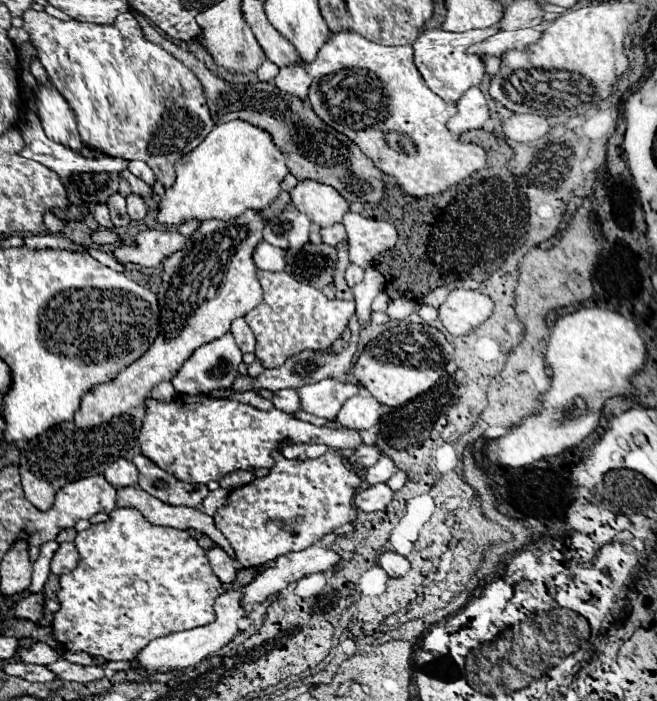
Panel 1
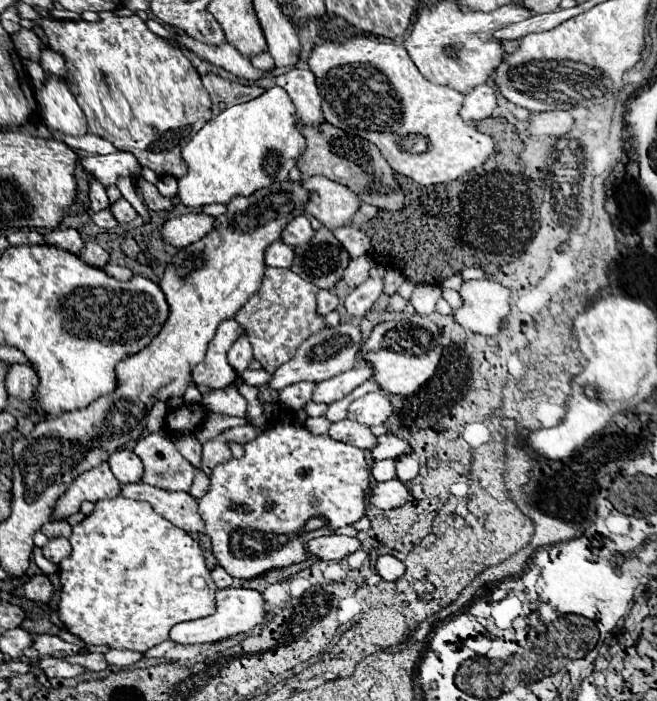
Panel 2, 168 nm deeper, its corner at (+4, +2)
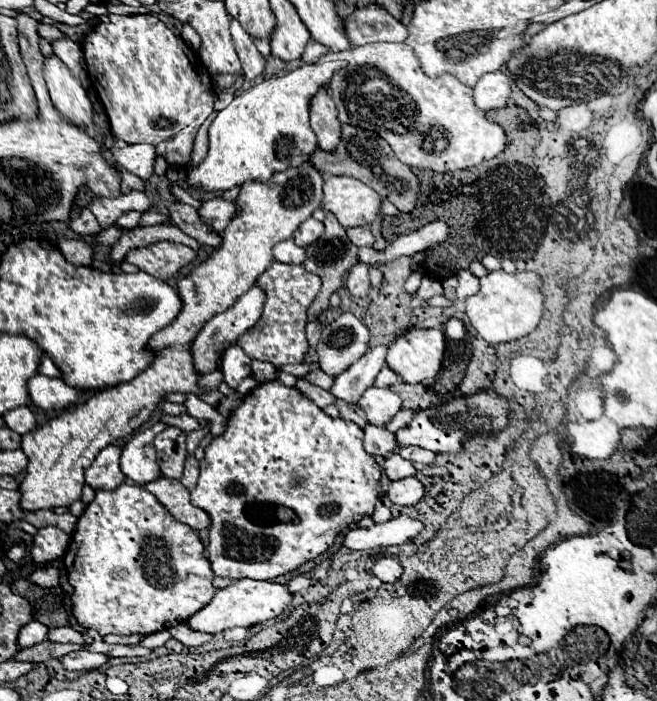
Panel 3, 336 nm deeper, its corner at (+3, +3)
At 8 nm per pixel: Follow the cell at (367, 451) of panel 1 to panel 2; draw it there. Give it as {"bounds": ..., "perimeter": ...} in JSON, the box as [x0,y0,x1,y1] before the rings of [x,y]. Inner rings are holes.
{"bounds":[372,434,410,460],"perimeter":[[[384,434],[378,436],[376,448],[372,448],[374,460],[384,460],[384,458],[398,458],[410,450],[410,444],[394,434]]]}

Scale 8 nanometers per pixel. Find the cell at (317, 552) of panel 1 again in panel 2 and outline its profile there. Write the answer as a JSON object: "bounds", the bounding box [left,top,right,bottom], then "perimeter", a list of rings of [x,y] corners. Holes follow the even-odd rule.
{"bounds":[308,536,360,560],"perimeter":[[[322,536],[308,542],[308,550],[312,558],[320,560],[340,560],[360,548],[360,540],[356,536]]]}

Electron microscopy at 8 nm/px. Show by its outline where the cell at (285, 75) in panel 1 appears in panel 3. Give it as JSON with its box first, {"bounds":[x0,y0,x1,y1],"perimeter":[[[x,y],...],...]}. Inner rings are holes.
{"bounds":[309,87,341,151],"perimeter":[[[321,87],[309,103],[309,115],[311,115],[311,129],[317,135],[319,147],[325,151],[333,151],[339,141],[339,129],[341,123],[337,121],[337,109],[335,103],[325,87]]]}

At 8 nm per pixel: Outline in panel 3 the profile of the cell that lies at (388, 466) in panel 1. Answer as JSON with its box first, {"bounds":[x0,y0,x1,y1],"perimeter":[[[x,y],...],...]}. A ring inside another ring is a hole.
{"bounds":[383,453,415,481],"perimeter":[[[391,453],[391,455],[385,459],[383,469],[385,469],[385,473],[387,473],[387,477],[389,477],[391,481],[415,475],[415,467],[411,465],[411,461],[405,461],[405,459],[399,457],[397,453]]]}

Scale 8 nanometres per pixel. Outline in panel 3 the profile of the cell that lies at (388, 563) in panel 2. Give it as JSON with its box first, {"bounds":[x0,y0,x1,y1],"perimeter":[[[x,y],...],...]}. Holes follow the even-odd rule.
{"bounds":[373,557,403,583],"perimeter":[[[381,557],[373,565],[373,575],[383,583],[395,583],[403,575],[403,567],[395,557]]]}

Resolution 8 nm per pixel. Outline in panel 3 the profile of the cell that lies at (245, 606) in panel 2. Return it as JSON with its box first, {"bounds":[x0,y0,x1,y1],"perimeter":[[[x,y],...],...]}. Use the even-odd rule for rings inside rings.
{"bounds":[187,579,291,633],"perimeter":[[[239,579],[239,581],[233,581],[229,587],[217,589],[213,601],[205,609],[201,609],[201,613],[195,613],[193,617],[189,617],[187,625],[193,631],[201,631],[201,633],[221,633],[231,627],[251,627],[281,615],[283,609],[289,605],[289,601],[291,601],[291,593],[285,585],[279,585],[273,581]]]}

